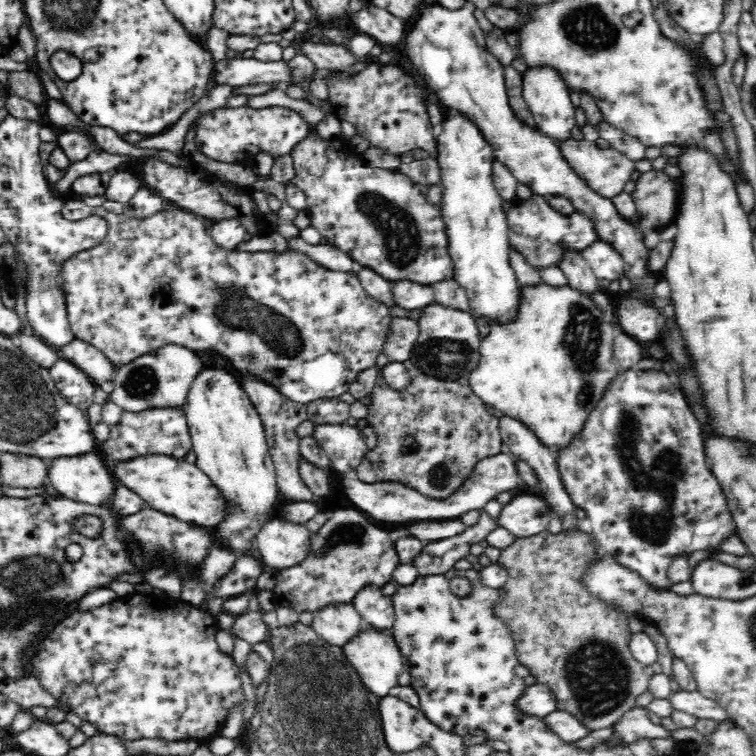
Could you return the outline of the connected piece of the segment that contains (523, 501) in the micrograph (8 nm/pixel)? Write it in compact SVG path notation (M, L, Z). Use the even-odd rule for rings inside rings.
M526 494L512 497L503 506L497 523L517 538L526 538L547 530L552 517L550 506L541 496Z

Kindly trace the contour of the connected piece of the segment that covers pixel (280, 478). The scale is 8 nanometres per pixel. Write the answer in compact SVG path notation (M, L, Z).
M238 376L241 387L246 391L250 401L256 407L264 427L269 453L272 457L275 468L275 479L281 498L286 498L290 503L294 502L315 502L315 494L306 486L299 473L300 464L300 438L296 434L296 427L305 420L308 420L307 405L294 402L278 391L276 386L260 380L256 376Z

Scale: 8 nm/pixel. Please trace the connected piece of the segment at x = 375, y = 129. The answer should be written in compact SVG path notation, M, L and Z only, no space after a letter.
M371 60L364 70L354 75L348 71L330 71L327 76L330 81L327 101L333 113L340 122L352 124L372 147L398 156L419 149L437 158L437 140L426 109L428 94L404 70Z

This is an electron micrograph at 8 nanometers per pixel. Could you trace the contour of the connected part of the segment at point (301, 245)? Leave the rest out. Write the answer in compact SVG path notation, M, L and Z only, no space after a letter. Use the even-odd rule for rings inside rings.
M300 235L291 237L288 241L288 248L301 252L309 256L314 262L317 262L324 268L330 270L339 270L340 272L352 272L357 269L356 262L342 250L328 243L310 245L300 237Z

